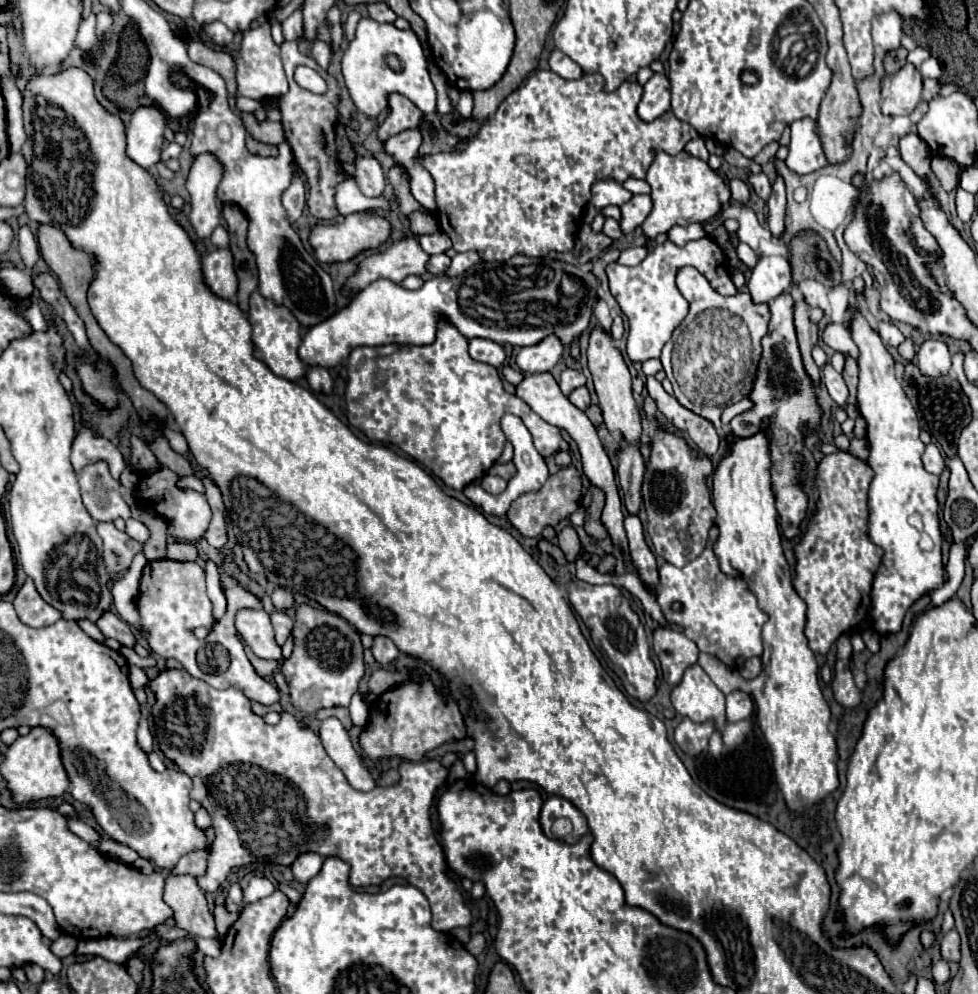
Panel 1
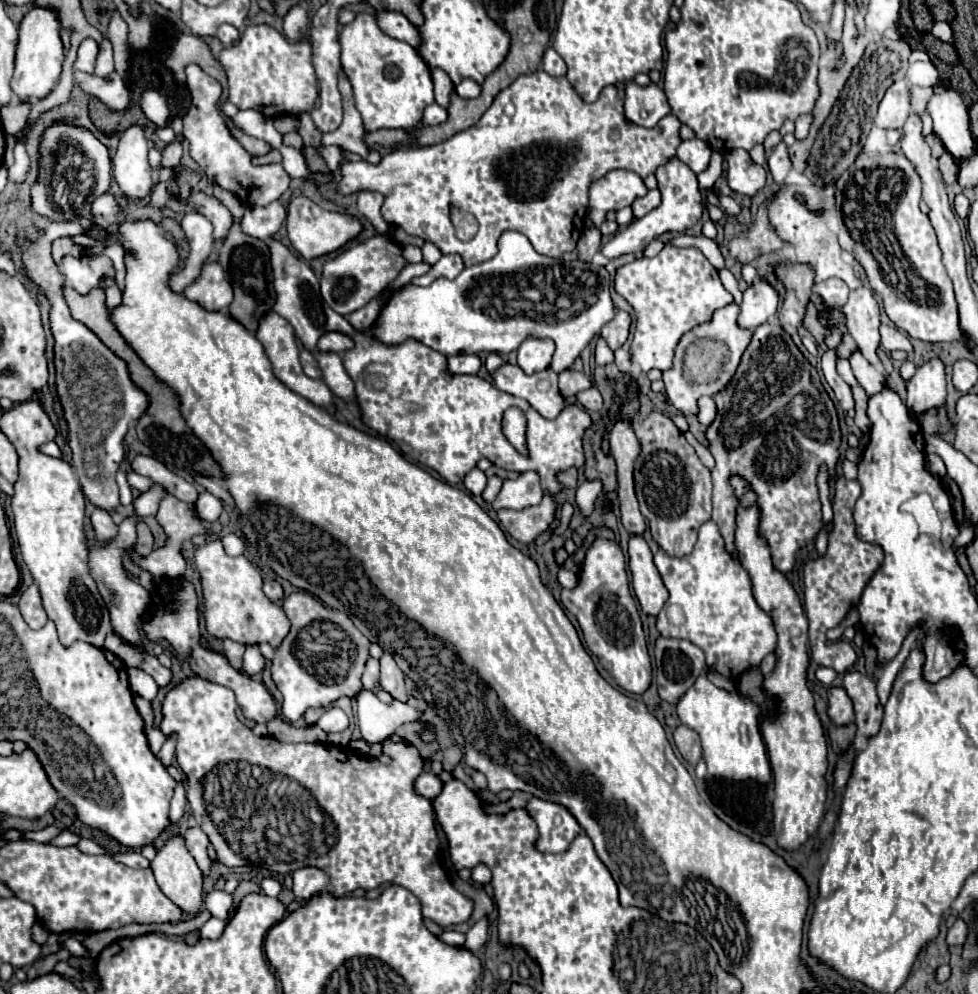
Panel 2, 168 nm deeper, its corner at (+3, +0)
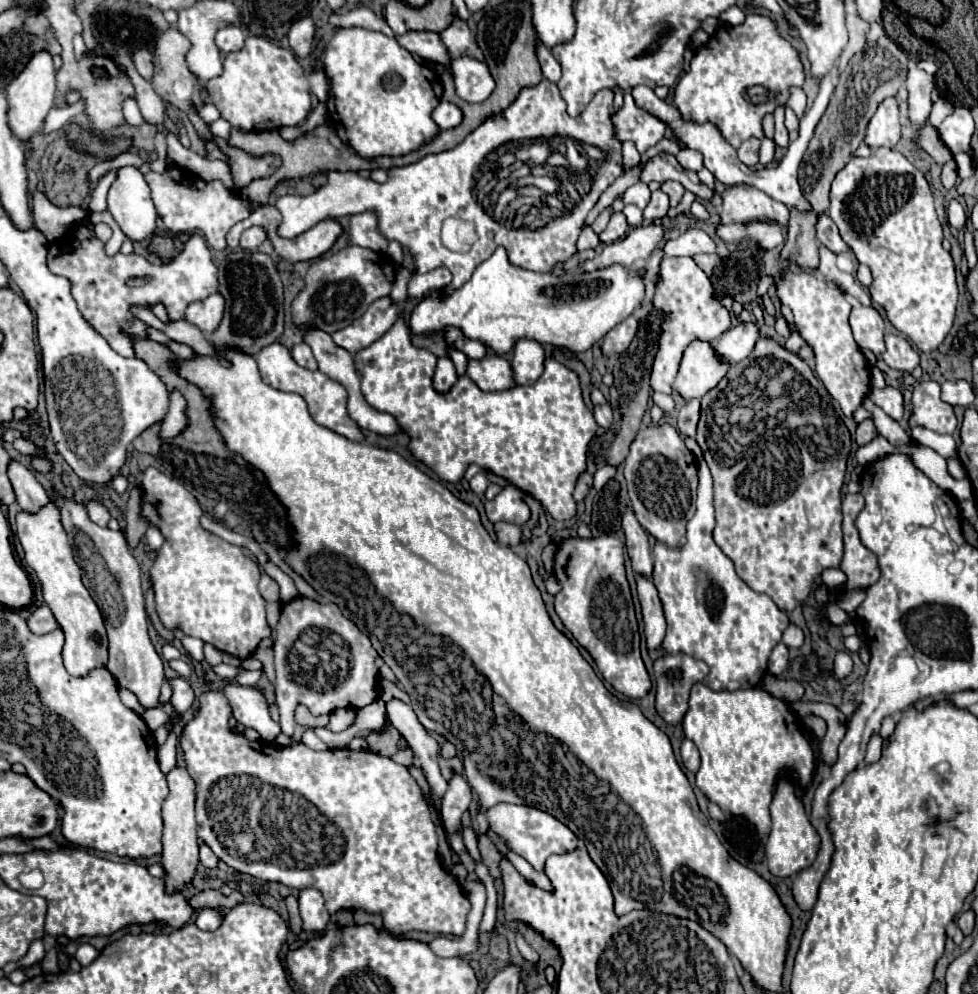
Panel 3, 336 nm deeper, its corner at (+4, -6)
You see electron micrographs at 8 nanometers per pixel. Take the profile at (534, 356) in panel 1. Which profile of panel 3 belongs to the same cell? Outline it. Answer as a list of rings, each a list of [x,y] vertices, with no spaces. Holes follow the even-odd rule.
[[[519,340],[513,350],[513,374],[515,382],[521,386],[533,384],[541,372],[545,362],[545,350],[537,340]]]

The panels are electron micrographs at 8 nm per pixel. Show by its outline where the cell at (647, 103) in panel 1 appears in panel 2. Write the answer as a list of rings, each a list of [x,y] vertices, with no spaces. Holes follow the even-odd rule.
[[[628,82],[624,88],[624,116],[638,126],[654,128],[664,116],[670,114],[666,94],[656,86],[638,86]]]

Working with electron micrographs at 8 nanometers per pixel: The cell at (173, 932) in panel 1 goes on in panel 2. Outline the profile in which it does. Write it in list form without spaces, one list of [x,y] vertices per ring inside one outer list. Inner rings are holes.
[[[210,918],[210,920],[200,928],[200,934],[202,934],[202,938],[216,940],[216,938],[220,938],[220,936],[222,936],[224,926],[226,926],[226,924],[224,924],[222,920],[218,920],[218,918]]]

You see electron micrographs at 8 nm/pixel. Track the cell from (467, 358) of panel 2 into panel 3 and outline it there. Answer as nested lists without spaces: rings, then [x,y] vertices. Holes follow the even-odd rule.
[[[447,356],[439,358],[437,368],[435,368],[435,376],[433,376],[435,388],[437,388],[439,392],[447,392],[447,390],[457,382],[457,378],[459,378],[459,376],[457,376],[457,372],[455,372],[453,362],[451,362]]]

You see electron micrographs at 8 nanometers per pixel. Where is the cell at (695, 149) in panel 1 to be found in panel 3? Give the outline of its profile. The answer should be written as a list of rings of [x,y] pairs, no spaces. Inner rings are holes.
[[[683,146],[677,154],[677,162],[685,168],[685,170],[693,170],[693,172],[699,172],[703,168],[703,156],[701,152],[697,150],[691,150],[687,146]]]

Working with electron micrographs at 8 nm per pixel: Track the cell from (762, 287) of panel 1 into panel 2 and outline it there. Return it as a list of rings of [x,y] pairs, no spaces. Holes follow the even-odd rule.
[[[758,280],[754,286],[750,286],[744,292],[744,302],[740,306],[738,326],[742,326],[744,330],[754,330],[762,322],[774,320],[776,306],[778,306],[776,290],[768,282]]]

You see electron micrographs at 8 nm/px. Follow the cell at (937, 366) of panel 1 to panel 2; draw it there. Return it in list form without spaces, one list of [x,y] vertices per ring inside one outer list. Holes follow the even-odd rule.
[[[930,360],[922,364],[908,384],[906,406],[908,410],[922,414],[934,406],[946,404],[946,374],[940,360]]]

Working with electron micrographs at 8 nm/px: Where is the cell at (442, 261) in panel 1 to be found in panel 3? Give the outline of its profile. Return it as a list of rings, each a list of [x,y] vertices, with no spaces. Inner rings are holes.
[[[389,296],[379,298],[367,308],[367,312],[361,318],[357,318],[343,330],[337,330],[333,334],[333,340],[337,342],[337,346],[355,354],[373,344],[375,340],[379,340],[397,322],[401,310],[403,308]]]

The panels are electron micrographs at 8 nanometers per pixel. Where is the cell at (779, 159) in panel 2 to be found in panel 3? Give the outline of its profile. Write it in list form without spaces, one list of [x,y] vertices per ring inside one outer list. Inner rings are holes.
[[[777,108],[777,112],[773,114],[775,116],[775,146],[777,148],[787,148],[789,146],[789,138],[787,138],[787,128],[783,124],[783,112],[785,108]]]

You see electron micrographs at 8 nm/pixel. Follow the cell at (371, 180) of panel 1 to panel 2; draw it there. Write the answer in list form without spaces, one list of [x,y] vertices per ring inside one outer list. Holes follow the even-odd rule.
[[[360,192],[358,194],[358,212],[374,226],[374,230],[378,234],[388,234],[390,226],[380,214],[382,202],[384,202],[384,198],[378,192]]]

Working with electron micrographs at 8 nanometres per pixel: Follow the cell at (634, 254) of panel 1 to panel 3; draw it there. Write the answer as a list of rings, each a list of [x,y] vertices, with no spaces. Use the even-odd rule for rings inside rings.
[[[701,228],[687,230],[679,238],[667,240],[663,246],[665,256],[695,256],[701,252],[717,252],[715,242]]]

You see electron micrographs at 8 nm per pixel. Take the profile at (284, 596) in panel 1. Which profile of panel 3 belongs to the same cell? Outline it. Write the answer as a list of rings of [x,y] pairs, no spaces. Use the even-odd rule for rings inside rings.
[[[261,574],[261,582],[259,582],[259,592],[267,602],[279,602],[279,586],[273,578],[269,578],[267,574]]]

